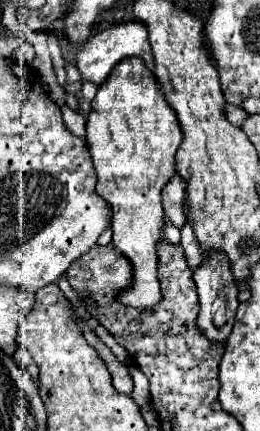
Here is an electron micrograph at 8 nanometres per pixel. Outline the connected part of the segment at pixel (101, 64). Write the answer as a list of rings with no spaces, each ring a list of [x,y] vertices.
[[[119,23],[117,27],[109,27],[105,31],[99,31],[77,53],[77,69],[81,71],[83,79],[89,79],[89,81],[101,85],[109,77],[111,69],[125,57],[141,57],[145,61],[147,69],[151,69],[151,71],[155,69],[153,51],[149,45],[149,33],[143,23]]]

